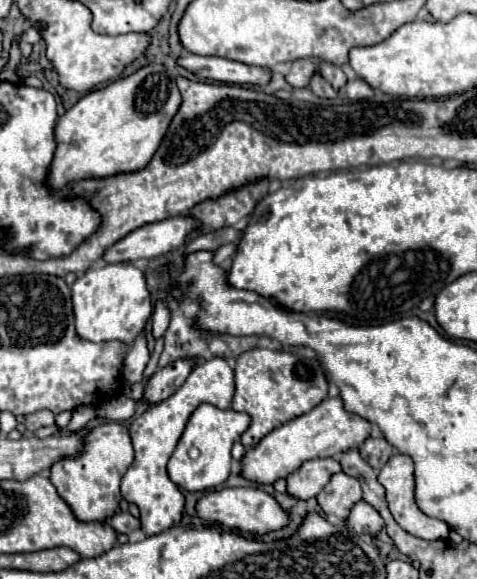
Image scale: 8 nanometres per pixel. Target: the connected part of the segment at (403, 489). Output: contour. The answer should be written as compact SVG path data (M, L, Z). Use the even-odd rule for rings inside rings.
M395 453L387 465L381 469L379 473L379 483L387 489L387 501L389 501L389 509L395 517L395 521L405 529L409 531L411 535L415 537L421 537L421 539L447 539L449 537L449 525L439 521L439 519L433 519L433 517L427 517L419 507L417 507L417 501L415 501L415 481L413 481L413 461L409 455L401 455L401 453Z

